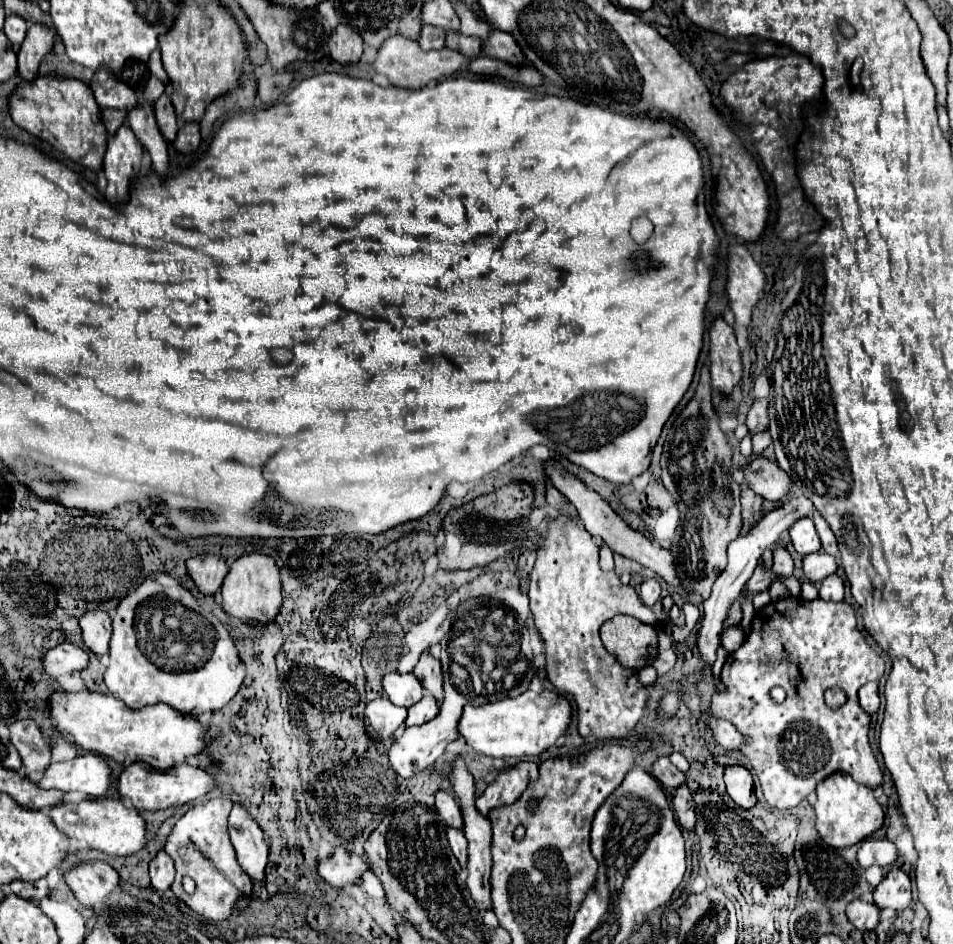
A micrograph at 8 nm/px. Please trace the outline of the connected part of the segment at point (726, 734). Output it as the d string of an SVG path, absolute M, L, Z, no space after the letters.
M709 713L709 725L711 725L711 729L713 729L715 741L721 743L723 749L735 751L737 745L741 745L741 741L743 741L741 733L737 733L737 731L733 729L733 725L729 725L727 721L717 721L717 719Z

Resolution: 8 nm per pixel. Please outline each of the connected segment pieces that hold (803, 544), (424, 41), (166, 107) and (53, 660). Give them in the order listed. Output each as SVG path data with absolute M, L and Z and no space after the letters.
M805 517L803 521L797 521L791 529L789 529L793 547L799 555L809 555L809 553L817 553L821 549L821 541L817 537L815 525L811 517Z
M423 25L421 29L421 37L417 39L419 47L423 51L431 51L431 49L441 49L445 45L445 31L441 27L433 27L433 25Z
M161 95L155 105L153 105L153 111L155 111L155 119L157 119L157 127L159 131L163 133L163 137L167 141L175 141L177 137L177 131L179 131L179 125L177 125L177 115L175 115L175 109L173 109L173 103L167 95Z
M61 643L47 651L43 659L45 673L51 677L59 675L71 675L79 673L89 665L89 653L81 647L75 647L73 643Z

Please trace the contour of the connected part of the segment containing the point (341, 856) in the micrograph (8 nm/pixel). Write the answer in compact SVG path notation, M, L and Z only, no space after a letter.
M337 847L327 861L319 863L319 875L337 889L357 883L365 871L369 871L369 865L343 847Z

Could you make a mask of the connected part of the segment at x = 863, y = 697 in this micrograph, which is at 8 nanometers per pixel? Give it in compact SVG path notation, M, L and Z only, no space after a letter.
M865 683L859 689L859 703L861 707L871 715L879 709L879 691L877 691L877 683Z

